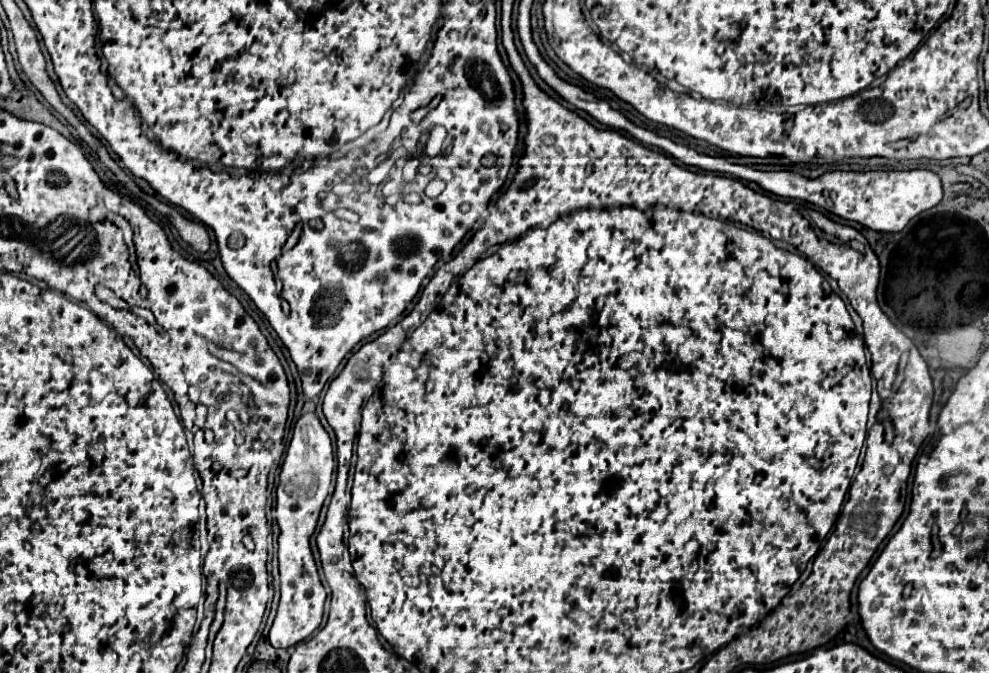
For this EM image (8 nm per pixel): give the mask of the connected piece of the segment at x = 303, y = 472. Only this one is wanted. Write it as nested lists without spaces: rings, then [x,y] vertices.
[[[315,413],[299,417],[293,429],[293,439],[281,467],[281,483],[277,487],[277,523],[279,523],[279,573],[281,573],[281,601],[277,617],[269,631],[273,647],[291,647],[307,639],[323,621],[327,593],[321,585],[317,565],[311,553],[309,539],[315,533],[317,519],[325,497],[329,495],[333,473],[331,439]]]

